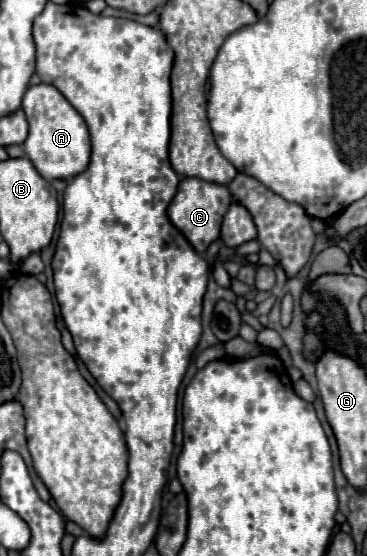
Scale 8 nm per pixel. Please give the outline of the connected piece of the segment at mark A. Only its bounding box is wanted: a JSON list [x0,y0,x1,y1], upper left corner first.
[22,83,90,181]

